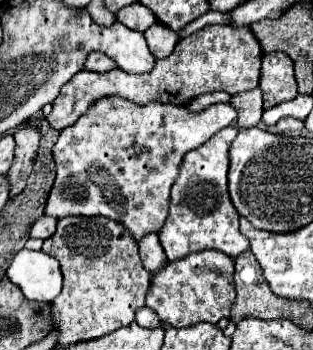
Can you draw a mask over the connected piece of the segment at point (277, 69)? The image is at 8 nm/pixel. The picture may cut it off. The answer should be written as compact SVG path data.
M282 52L264 54L260 88L264 92L264 108L272 108L284 100L296 98L296 80L292 60Z

